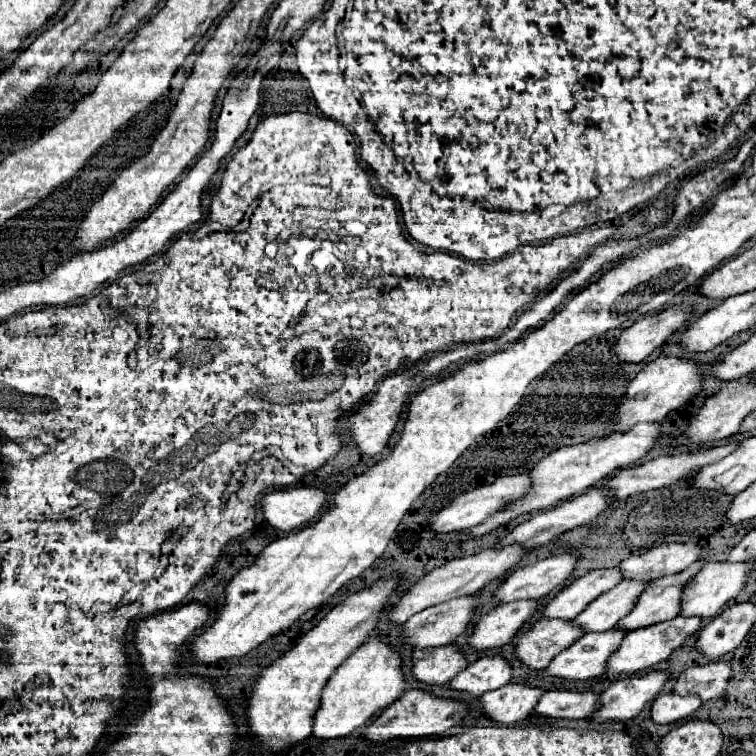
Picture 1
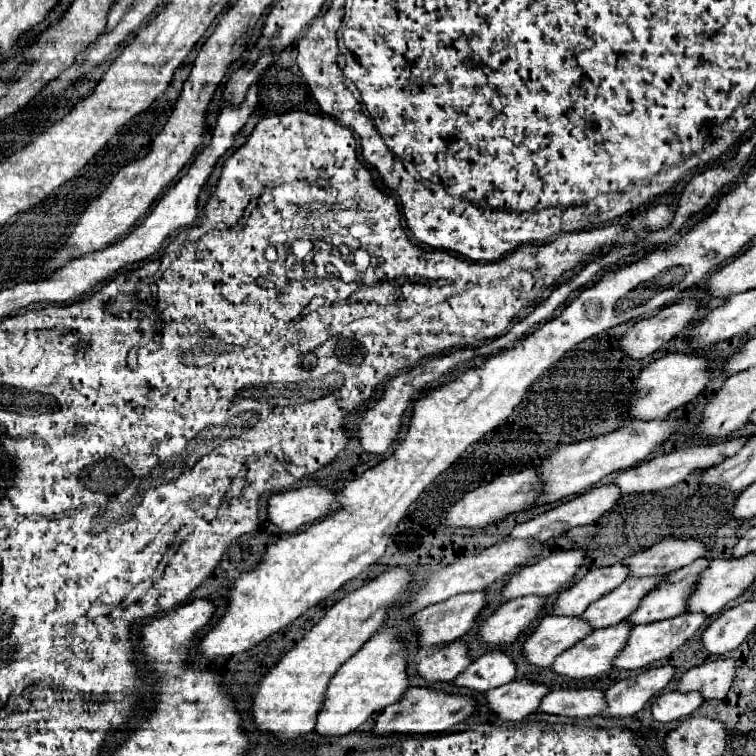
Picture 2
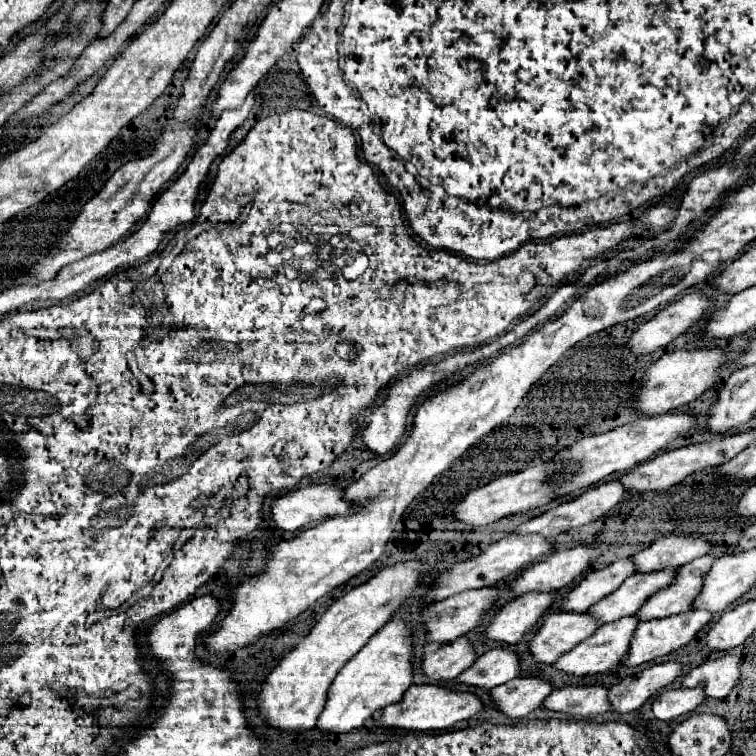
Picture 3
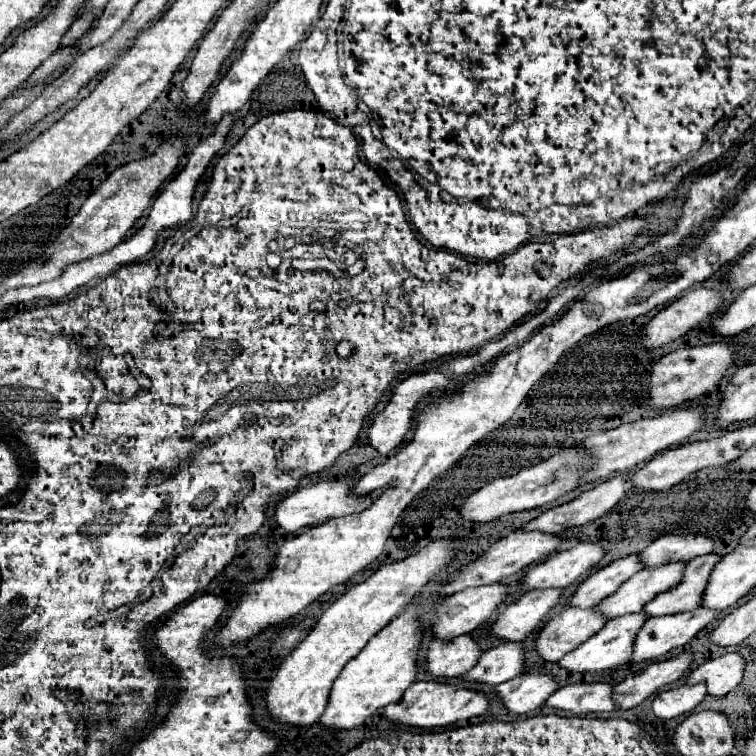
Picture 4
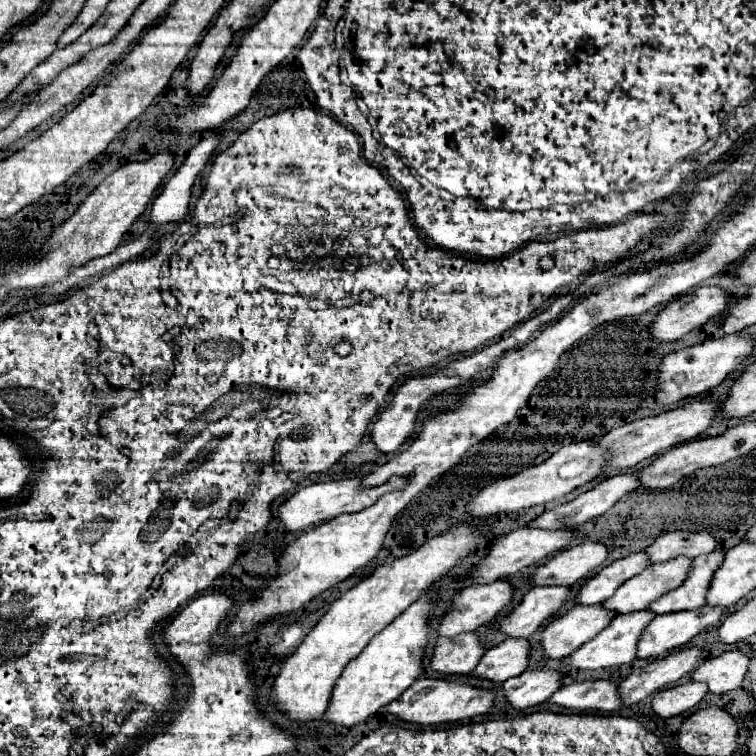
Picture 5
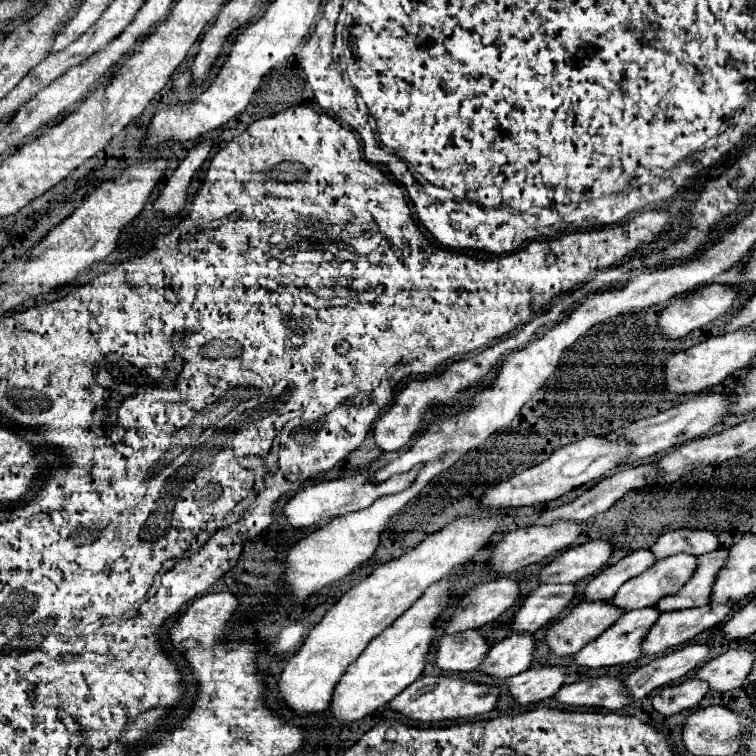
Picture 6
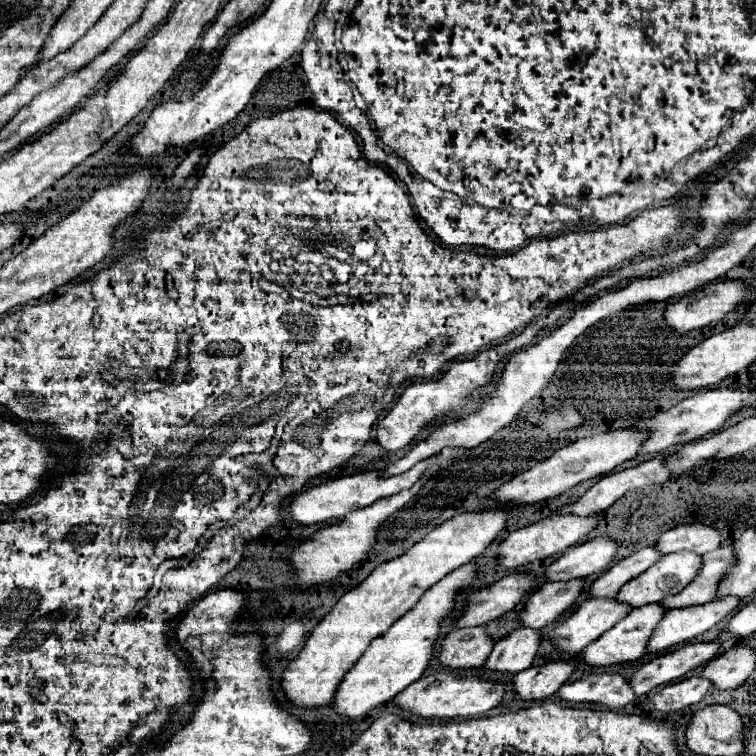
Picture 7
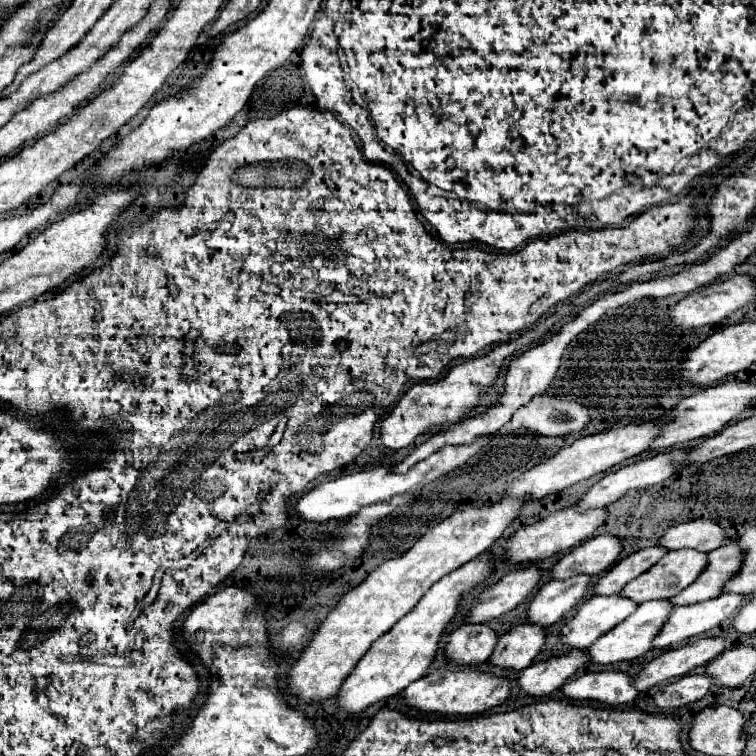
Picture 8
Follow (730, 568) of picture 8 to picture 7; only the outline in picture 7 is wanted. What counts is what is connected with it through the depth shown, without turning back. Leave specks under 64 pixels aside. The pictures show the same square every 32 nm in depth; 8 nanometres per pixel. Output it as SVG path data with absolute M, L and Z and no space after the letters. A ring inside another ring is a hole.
M720 546L718 550L712 550L702 556L702 566L696 578L676 596L664 598L664 608L688 608L688 606L698 606L712 602L716 598L716 588L722 576L730 570L734 562L734 552L732 546Z

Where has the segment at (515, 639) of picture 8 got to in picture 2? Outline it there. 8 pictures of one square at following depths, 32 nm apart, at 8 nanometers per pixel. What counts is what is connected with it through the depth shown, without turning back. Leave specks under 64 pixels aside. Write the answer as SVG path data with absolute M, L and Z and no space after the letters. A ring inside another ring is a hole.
M488 652L472 662L464 672L454 678L454 686L468 688L472 692L488 692L504 686L516 676L516 666L504 652Z

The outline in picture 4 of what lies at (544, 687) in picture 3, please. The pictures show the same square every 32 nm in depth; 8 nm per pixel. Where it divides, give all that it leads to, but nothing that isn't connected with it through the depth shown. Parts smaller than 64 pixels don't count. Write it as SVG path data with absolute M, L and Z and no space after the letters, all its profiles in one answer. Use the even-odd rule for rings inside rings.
M528 672L496 686L494 692L510 714L526 716L530 710L540 708L556 688L558 684L548 674Z

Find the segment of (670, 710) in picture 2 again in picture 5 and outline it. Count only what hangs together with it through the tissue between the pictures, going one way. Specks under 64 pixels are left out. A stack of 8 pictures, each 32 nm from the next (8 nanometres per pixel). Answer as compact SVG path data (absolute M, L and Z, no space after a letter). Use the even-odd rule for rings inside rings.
M686 682L676 688L660 690L652 700L652 708L660 718L672 718L682 712L690 712L704 698L706 692L708 692L706 684Z

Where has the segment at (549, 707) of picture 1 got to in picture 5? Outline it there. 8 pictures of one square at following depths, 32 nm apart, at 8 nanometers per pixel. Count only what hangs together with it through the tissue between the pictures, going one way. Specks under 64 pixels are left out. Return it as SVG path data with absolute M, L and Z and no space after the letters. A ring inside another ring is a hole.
M590 680L590 682L574 682L568 686L562 686L550 698L550 704L568 708L574 714L614 712L622 708L618 686L610 680Z

